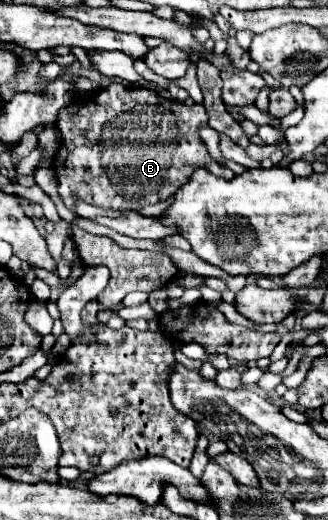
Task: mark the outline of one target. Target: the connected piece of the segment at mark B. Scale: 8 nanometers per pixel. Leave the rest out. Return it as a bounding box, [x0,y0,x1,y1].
[52,84,234,212]

